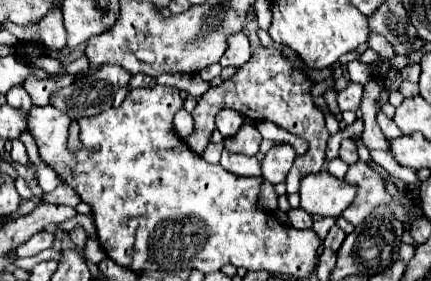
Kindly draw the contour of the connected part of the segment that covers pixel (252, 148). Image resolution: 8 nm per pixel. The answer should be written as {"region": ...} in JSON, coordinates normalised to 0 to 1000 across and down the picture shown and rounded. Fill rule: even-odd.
{"region":[[[564,441],[555,456],[555,477],[545,477],[545,491],[522,491],[522,527],[536,541],[559,541],[573,555],[592,555],[601,541],[601,505],[606,505],[606,477],[587,441]]]}

